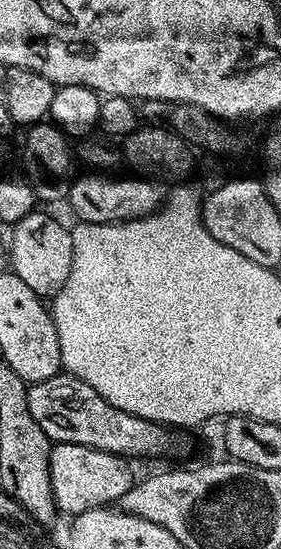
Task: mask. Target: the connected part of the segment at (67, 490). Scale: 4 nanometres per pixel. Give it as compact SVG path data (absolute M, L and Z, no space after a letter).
M53 444L50 448L50 484L54 494L55 508L61 514L63 511L66 517L73 517L88 509L117 504L118 499L124 497L124 493L128 493L128 489L132 489L132 485L136 481L136 474L134 475L133 469L126 463L129 462L123 456L104 453L100 449L88 449L88 445Z

